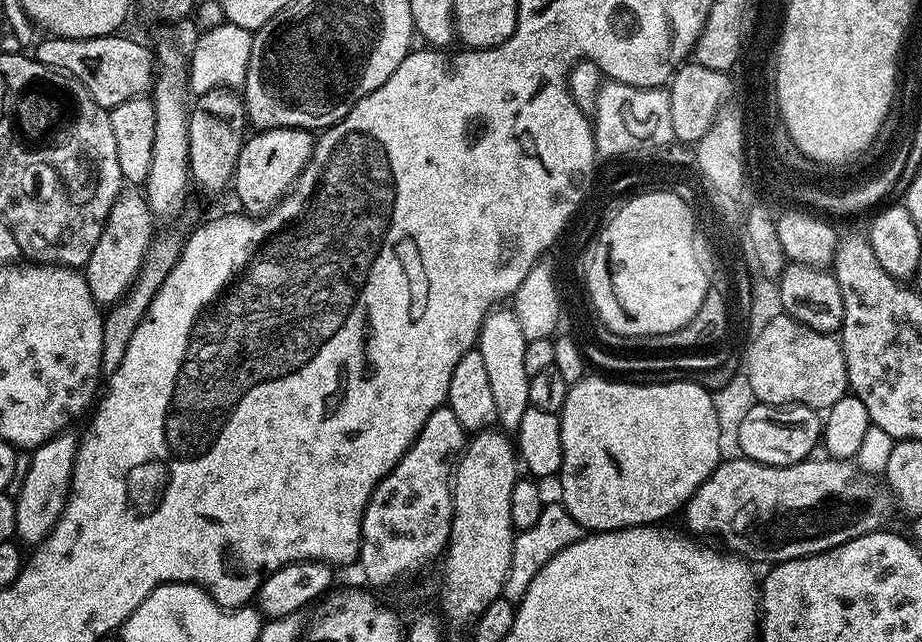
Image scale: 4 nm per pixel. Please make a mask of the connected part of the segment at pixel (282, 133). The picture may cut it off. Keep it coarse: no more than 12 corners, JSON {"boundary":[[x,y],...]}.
{"boundary":[[265,128],[238,154],[245,213],[271,212],[312,158],[307,128]]}

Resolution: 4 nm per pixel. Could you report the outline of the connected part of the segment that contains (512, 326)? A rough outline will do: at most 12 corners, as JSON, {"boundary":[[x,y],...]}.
{"boundary":[[496,306],[478,351],[494,394],[495,423],[515,430],[530,407],[518,318]]}

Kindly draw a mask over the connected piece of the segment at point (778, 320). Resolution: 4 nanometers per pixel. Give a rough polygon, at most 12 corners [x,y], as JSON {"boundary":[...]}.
{"boundary":[[783,314],[755,333],[761,404],[826,410],[849,395],[844,346]]}

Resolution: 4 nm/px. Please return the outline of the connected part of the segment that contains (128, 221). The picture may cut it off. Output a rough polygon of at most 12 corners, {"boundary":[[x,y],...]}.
{"boundary":[[125,187],[82,269],[116,305],[154,244],[147,195]]}

